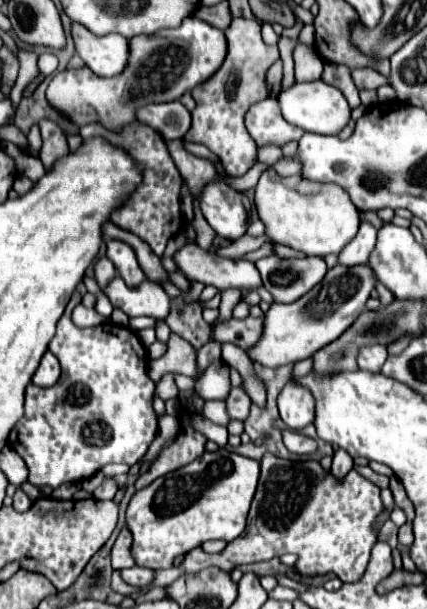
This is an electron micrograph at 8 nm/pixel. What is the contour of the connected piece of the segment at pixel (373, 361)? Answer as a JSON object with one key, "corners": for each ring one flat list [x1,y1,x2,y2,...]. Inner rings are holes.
{"corners":[[371,345,371,347,363,347,359,353,359,369,363,371,371,371,371,373,381,373,383,363,387,361,387,349,383,345]]}

